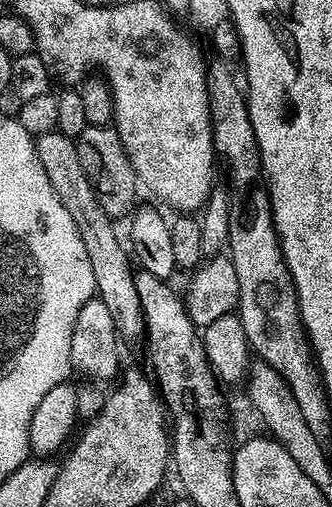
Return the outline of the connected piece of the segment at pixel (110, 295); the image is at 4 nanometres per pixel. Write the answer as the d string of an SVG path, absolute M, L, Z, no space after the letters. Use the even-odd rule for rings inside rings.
M48 130L36 135L37 159L43 164L43 172L47 172L47 180L51 180L51 188L55 188L57 201L63 204L67 212L71 212L73 226L79 228L81 248L87 252L89 272L96 297L107 304L107 312L111 312L111 320L115 324L118 335L122 339L140 339L145 332L143 310L139 304L139 294L135 292L134 265L124 241L117 239L114 219L109 217L97 199L91 180L79 160L76 141L62 134L60 130Z

